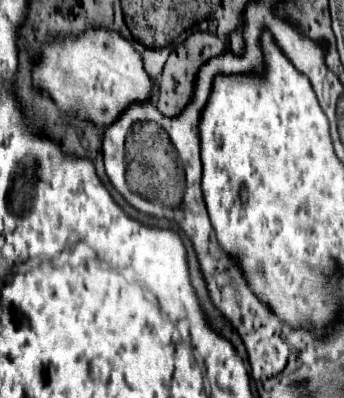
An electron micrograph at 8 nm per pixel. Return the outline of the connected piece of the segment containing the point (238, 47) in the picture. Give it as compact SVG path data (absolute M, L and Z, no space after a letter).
M238 30L230 32L230 36L228 36L228 44L230 44L232 54L236 54L236 56L244 56L244 38L242 38L242 32L238 32Z

